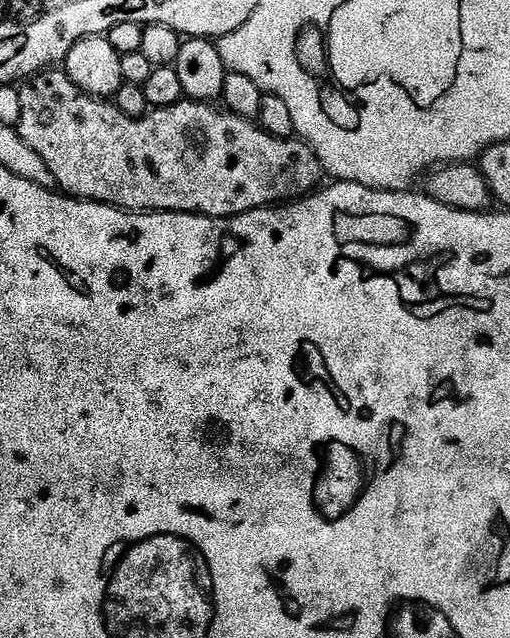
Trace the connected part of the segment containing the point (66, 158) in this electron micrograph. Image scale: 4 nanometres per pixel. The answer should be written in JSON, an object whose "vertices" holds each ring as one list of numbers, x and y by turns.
{"vertices":[[46,69,30,78,20,88,23,101,23,113,17,123,17,132,43,157,47,169,51,169,51,177,55,177,57,187,64,194,75,198,92,201,95,203,107,203,110,207,120,207,134,213,148,213,151,211,183,211,190,215,209,215,212,219,228,219,230,215,242,215,248,211,258,211,260,207,284,205,290,201,296,201,316,190,323,179,321,162,319,157,306,143,294,137,292,139,280,139,271,137,254,120,244,119,235,113,231,113,224,105,218,105,213,101,182,101,170,107,159,107,150,110,142,119,127,117,117,107,116,102,96,99,86,91,81,91,70,81,68,75,61,69]]}

